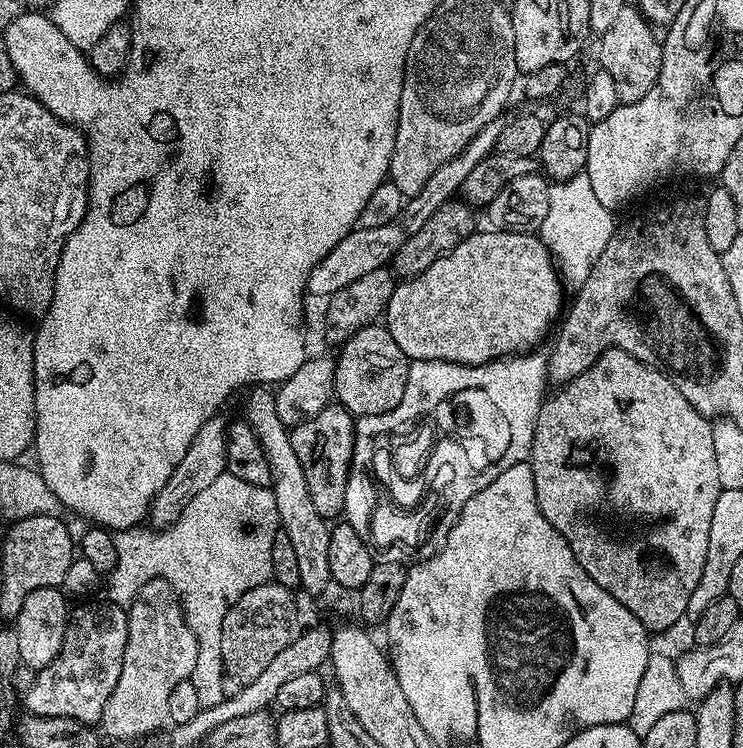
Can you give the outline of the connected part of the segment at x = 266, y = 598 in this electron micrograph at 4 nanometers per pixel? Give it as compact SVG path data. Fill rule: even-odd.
M269 582L246 590L246 594L226 610L226 618L222 618L222 662L225 673L232 675L237 685L254 682L254 678L301 634L296 595L293 589Z

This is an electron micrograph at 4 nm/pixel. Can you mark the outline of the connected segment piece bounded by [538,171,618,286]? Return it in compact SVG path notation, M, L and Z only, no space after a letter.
M587 171L574 174L574 178L569 180L553 183L548 193L550 210L546 210L546 218L542 218L538 235L545 248L558 261L558 272L563 283L579 286L586 282L594 262L598 262L602 250L606 250L606 242L610 242L618 224L612 221L613 213L610 209L598 202Z

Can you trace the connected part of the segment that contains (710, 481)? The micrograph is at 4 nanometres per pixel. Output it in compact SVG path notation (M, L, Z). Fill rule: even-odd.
M611 348L602 353L578 378L574 378L563 386L557 387L556 392L547 397L538 410L538 418L534 426L534 438L532 439L532 451L530 463L534 474L534 494L538 502L538 510L566 538L570 550L574 550L574 558L638 622L642 622L649 633L664 632L672 628L681 619L685 619L690 602L690 594L694 594L694 586L698 586L698 578L702 578L702 566L706 566L706 542L710 542L710 514L714 514L714 502L718 502L718 494L722 491L718 482L718 465L714 459L714 434L712 433L713 421L709 417L698 414L690 402L682 395L678 386L670 382L658 370L646 366L638 358L626 354L621 348Z

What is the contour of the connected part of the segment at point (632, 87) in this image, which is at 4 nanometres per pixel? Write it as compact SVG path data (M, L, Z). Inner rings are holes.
M629 6L619 12L614 23L610 25L610 30L599 33L599 67L606 74L610 74L610 78L614 78L620 104L638 102L638 98L646 98L650 86L658 82L658 74L662 70L662 44L652 32L655 32L653 27L639 10L635 6Z

